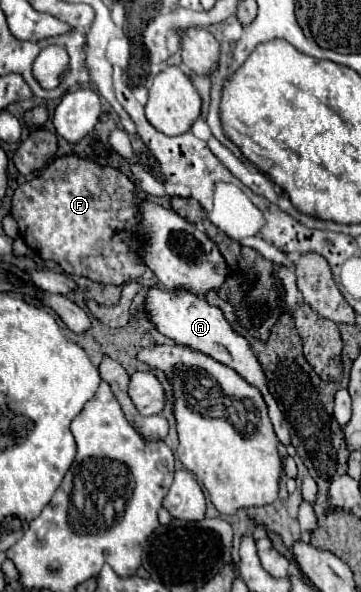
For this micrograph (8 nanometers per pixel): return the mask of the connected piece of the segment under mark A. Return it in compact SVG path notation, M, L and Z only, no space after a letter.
M151 288L145 302L147 302L147 312L151 314L151 320L155 322L157 330L161 334L173 338L177 344L199 350L199 352L215 358L217 362L231 366L233 370L237 370L241 374L241 378L245 378L251 386L255 386L265 398L265 404L269 408L269 418L273 422L277 438L281 440L281 444L289 444L289 426L283 420L283 414L279 412L277 402L267 388L267 378L265 378L263 366L259 364L257 354L253 352L249 340L243 338L241 334L237 334L231 328L231 324L227 322L221 308L211 306L205 298L199 298L199 296L195 296L191 292L185 292L185 290L157 290L157 288Z

